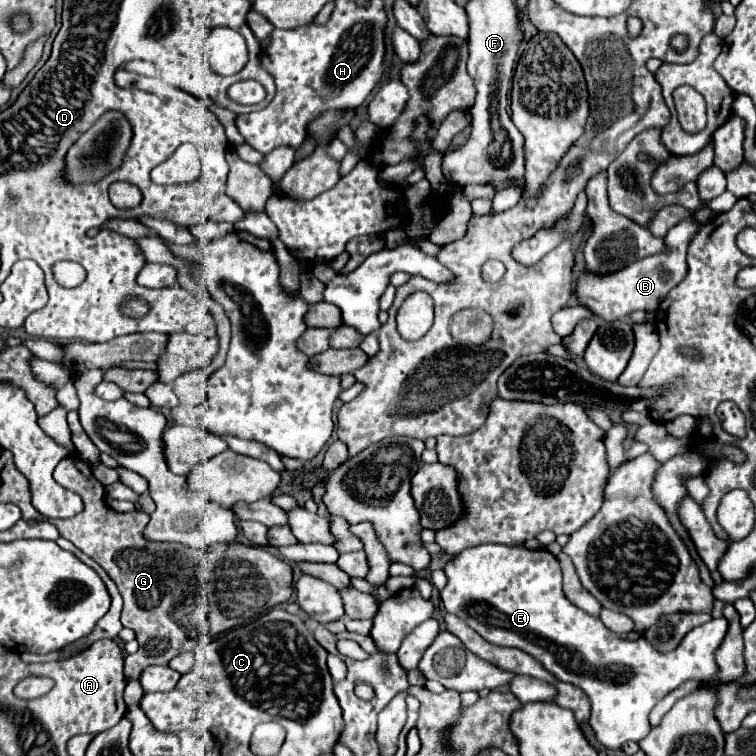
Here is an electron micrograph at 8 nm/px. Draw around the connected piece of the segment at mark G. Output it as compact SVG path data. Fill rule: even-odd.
M65 457L57 465L53 479L81 495L85 505L81 515L53 521L61 537L93 557L123 595L121 623L135 631L139 643L139 651L125 657L127 679L139 679L145 667L169 665L179 653L193 651L201 635L201 623L207 623L207 635L217 635L267 613L293 593L289 563L261 547L231 543L203 551L179 543L147 543L141 531L149 521L149 513L141 509L119 513L107 507L103 485L95 479L91 465L77 457Z

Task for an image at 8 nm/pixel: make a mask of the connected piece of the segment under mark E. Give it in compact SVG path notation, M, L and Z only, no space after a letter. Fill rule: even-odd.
M477 545L461 551L445 565L447 585L439 591L447 613L463 619L471 629L475 629L483 639L493 645L517 647L535 657L547 671L557 679L577 685L585 691L591 701L591 719L589 725L595 731L595 737L607 749L619 749L625 741L641 741L649 731L649 711L673 689L685 681L705 681L719 665L715 663L715 651L719 649L725 633L727 621L723 617L711 619L705 625L695 627L675 651L661 653L657 651L643 635L631 631L619 635L609 631L599 617L585 613L575 607L561 589L561 567L553 553L547 549L527 549L527 547L507 547L507 545Z

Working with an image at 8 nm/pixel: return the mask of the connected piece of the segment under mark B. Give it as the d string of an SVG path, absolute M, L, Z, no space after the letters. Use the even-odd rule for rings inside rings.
M691 213L687 219L681 219L675 227L671 227L667 231L665 241L667 241L669 251L665 251L661 255L651 255L651 257L639 259L639 261L631 263L627 269L607 273L607 275L597 275L597 273L585 271L577 279L575 297L579 299L579 303L583 307L593 311L593 315L597 315L603 321L627 317L635 309L657 309L659 303L667 297L667 293L679 281L683 281L683 277L687 275L685 257L687 257L687 249L689 249L691 239L695 237L695 233L699 233L699 227L701 227L701 223Z

